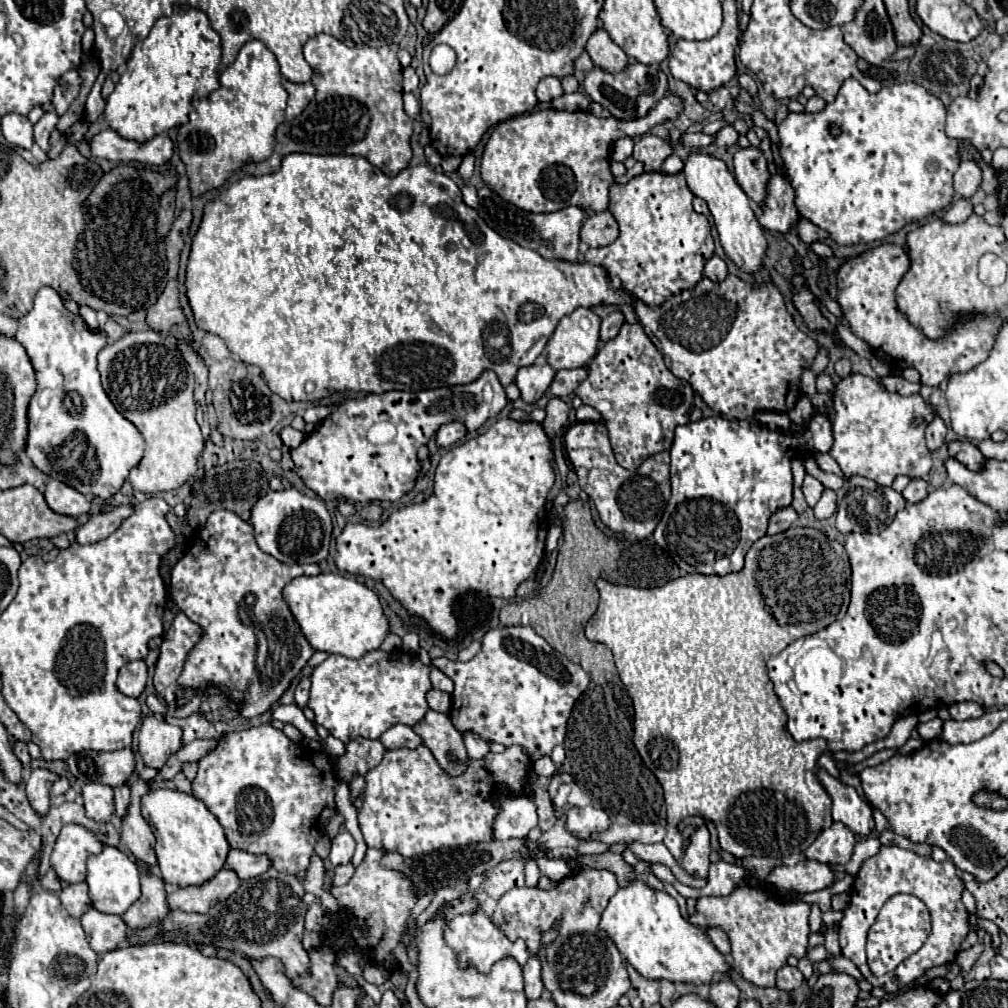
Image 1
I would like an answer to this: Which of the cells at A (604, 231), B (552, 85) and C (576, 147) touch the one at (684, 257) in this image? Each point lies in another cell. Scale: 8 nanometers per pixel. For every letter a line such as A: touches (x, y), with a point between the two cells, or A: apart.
A: touches (618, 229)
B: apart
C: touches (608, 195)

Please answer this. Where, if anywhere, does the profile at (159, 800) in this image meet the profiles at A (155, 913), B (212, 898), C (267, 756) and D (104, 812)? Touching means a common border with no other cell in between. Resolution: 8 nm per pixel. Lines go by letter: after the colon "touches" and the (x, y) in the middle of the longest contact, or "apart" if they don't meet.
A: touches (161, 877)
B: touches (198, 884)
C: touches (215, 817)
D: apart

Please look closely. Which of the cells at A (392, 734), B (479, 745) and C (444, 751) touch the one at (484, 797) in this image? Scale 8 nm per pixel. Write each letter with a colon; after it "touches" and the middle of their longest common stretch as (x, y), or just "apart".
A: touches (405, 747)
B: touches (479, 758)
C: touches (440, 764)

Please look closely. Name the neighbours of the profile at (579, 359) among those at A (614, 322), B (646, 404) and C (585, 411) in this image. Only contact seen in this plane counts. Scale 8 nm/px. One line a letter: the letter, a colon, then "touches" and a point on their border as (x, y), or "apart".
A: touches (599, 330)
B: touches (592, 358)
C: apart

